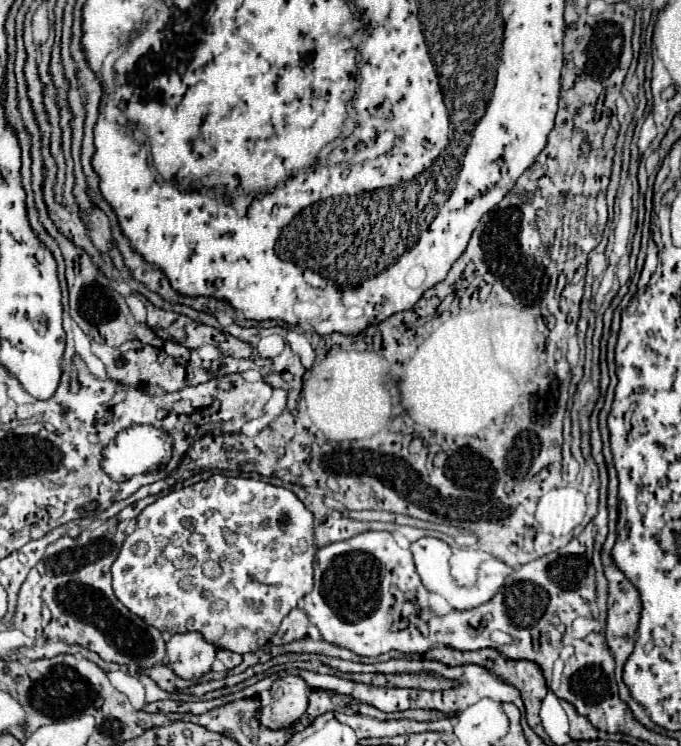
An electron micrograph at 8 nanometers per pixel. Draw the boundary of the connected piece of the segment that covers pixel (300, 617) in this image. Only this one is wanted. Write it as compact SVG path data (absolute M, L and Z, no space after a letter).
M293 608L293 610L283 618L283 622L281 622L279 630L273 634L271 642L273 642L273 644L287 644L287 642L305 638L305 636L307 636L307 626L309 626L307 614L305 614L301 608Z

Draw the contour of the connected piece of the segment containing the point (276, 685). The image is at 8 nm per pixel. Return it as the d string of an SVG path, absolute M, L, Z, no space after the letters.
M285 676L273 682L271 702L261 708L261 724L267 728L289 728L307 710L309 686L299 676Z

